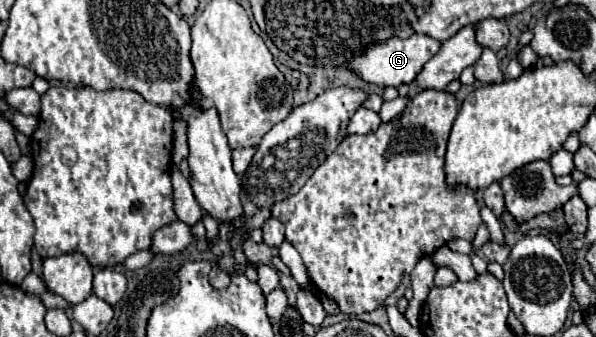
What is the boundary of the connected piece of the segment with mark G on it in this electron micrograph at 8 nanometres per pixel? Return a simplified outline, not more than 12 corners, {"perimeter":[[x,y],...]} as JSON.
{"perimeter":[[428,35],[370,43],[348,69],[384,89],[412,83],[438,53]]}

